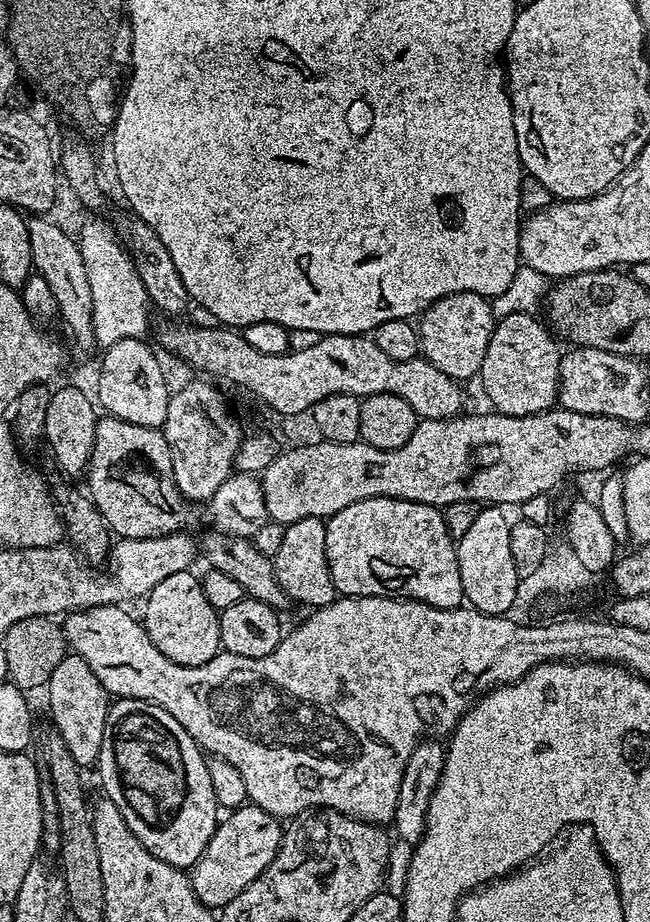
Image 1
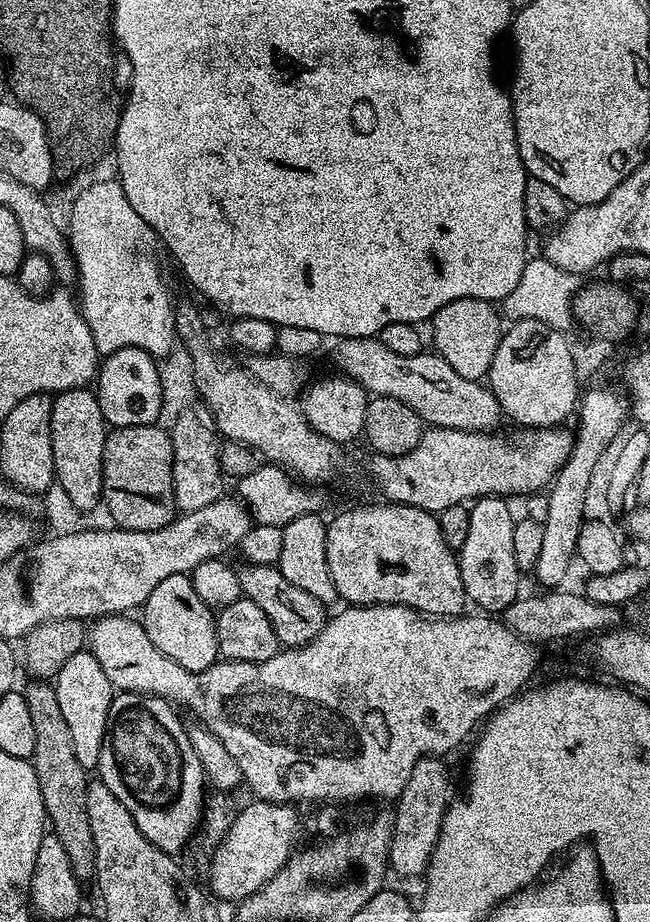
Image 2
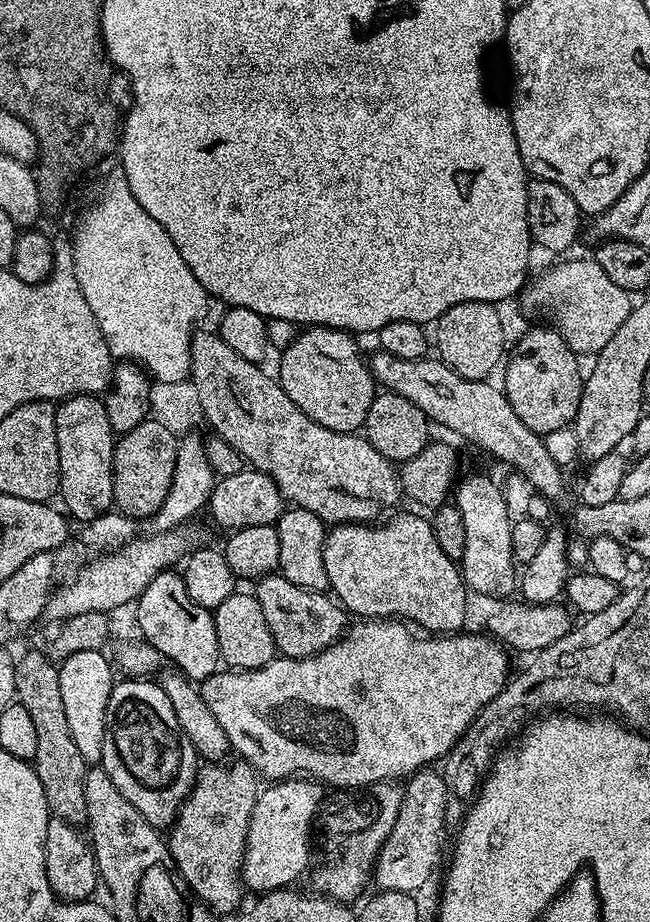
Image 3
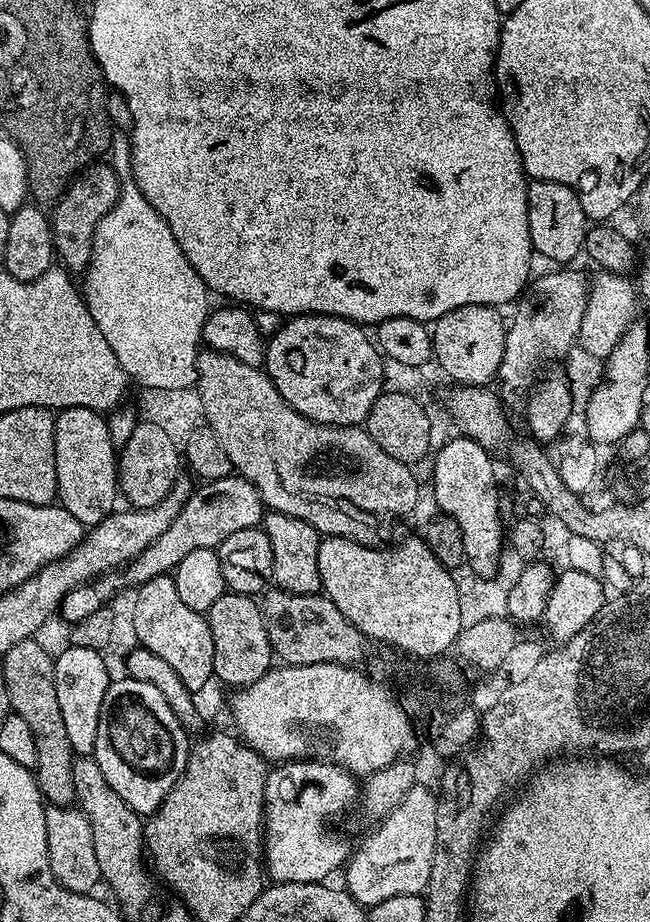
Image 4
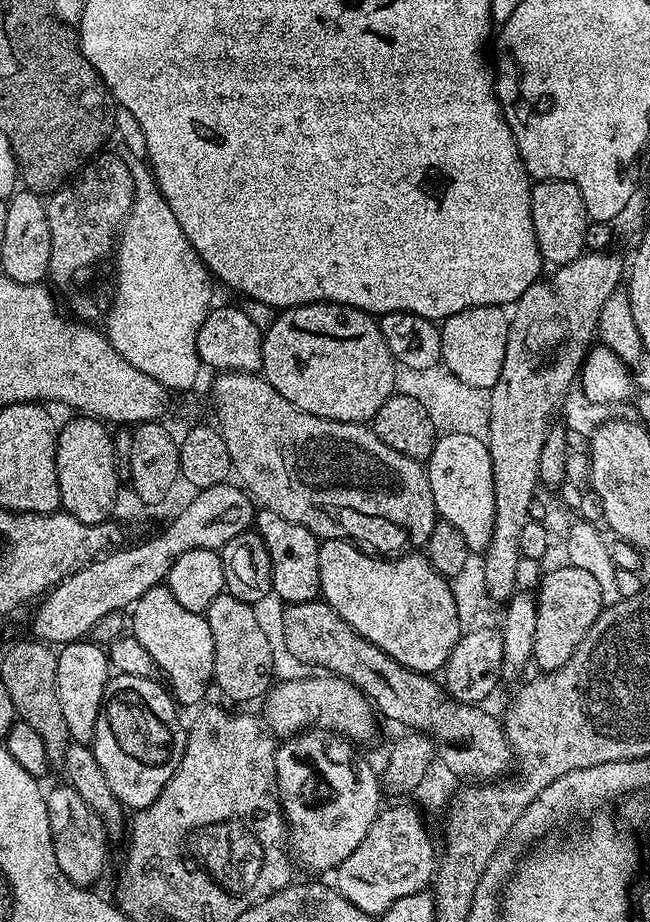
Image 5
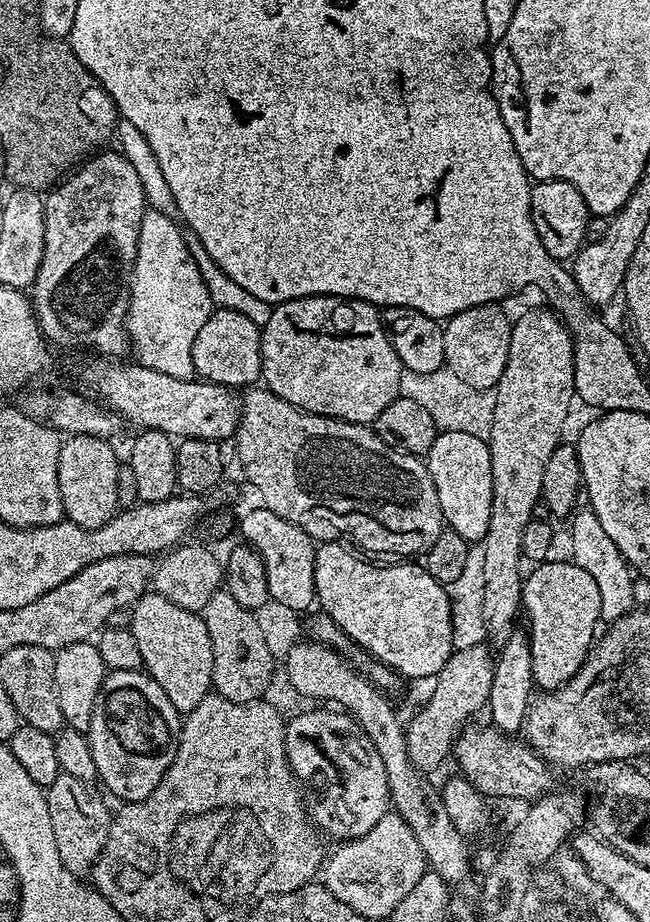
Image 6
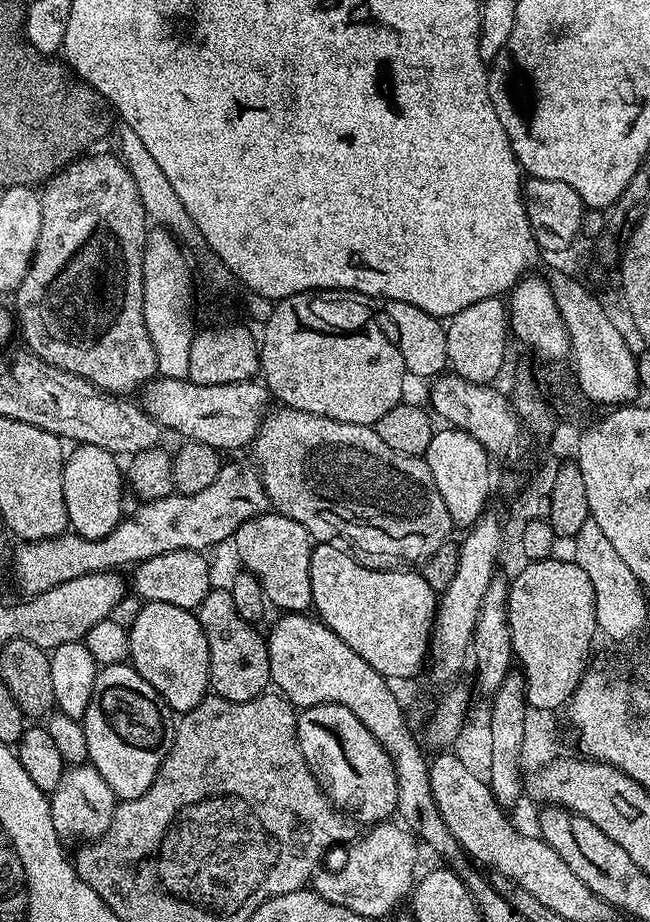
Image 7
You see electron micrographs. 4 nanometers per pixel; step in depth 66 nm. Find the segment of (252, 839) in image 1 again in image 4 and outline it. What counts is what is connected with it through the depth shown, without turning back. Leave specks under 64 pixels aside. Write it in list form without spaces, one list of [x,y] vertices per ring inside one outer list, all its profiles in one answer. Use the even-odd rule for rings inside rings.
[[[315,758],[280,762],[269,771],[264,791],[262,851],[269,881],[319,884],[350,859],[348,840],[328,823],[358,804],[358,780],[347,768]]]

